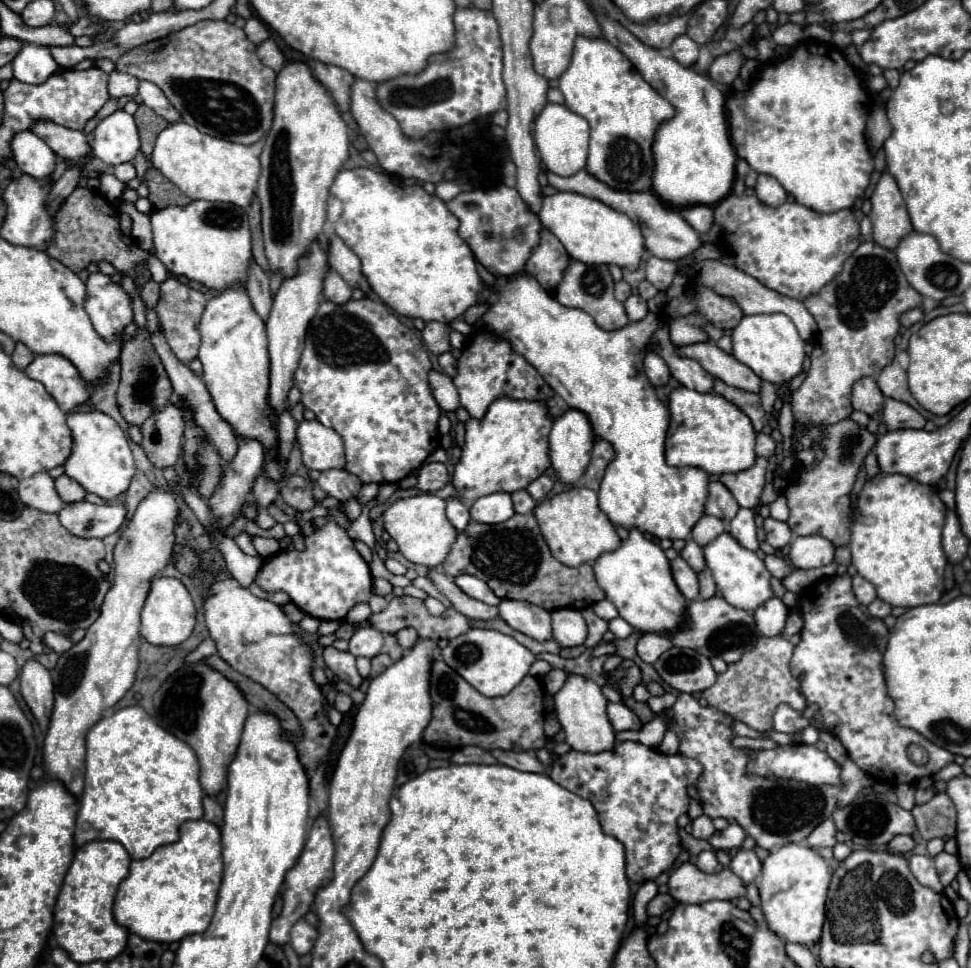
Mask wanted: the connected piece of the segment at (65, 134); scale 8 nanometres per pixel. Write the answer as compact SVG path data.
M41 122L31 128L41 140L45 140L51 150L71 164L79 164L91 156L91 146L85 132L69 130L65 126L57 126L53 122Z

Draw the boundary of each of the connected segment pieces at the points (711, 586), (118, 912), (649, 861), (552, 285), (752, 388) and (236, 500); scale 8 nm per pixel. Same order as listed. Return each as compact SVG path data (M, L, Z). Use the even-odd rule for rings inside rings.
M705 568L699 574L699 596L701 598L711 598L715 592L717 592L717 586L715 586L715 580L711 576L711 570Z
M189 820L177 842L157 848L149 858L133 860L129 876L115 896L115 922L153 942L177 942L209 928L223 880L221 830L207 820Z
M619 742L611 752L587 754L587 752L567 752L555 760L549 778L559 786L571 790L573 794L589 800L599 814L599 822L605 834L617 838L625 846L627 856L627 878L631 882L647 882L657 878L661 872L669 870L681 852L681 842L677 836L677 818L689 812L689 786L697 786L703 766L683 754L661 754L641 742Z
M541 228L539 244L533 248L525 268L519 274L535 276L545 292L555 292L565 276L569 260L571 258L559 238L547 228Z
M701 342L677 348L679 354L697 360L711 376L723 380L727 386L735 386L745 392L759 394L763 380L745 364L741 364L733 354L723 352L715 342Z
M257 440L239 442L237 456L233 462L225 464L221 484L217 486L217 492L207 500L211 512L219 518L217 526L229 526L233 522L233 514L241 510L251 494L255 476L261 474L263 458L265 448Z

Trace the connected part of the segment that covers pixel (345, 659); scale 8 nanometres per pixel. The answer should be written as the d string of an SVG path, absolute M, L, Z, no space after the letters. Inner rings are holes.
M329 646L329 648L325 648L323 658L325 658L325 664L333 670L333 674L335 674L339 680L351 684L353 688L359 688L359 686L361 686L363 678L361 678L359 672L357 672L355 656L353 656L353 654L349 654L349 652L339 652L337 648Z

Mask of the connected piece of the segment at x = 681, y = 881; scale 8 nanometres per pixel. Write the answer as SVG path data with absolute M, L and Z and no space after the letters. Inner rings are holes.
M681 864L669 878L669 894L683 904L703 904L709 900L737 900L747 898L751 906L759 906L759 892L755 882L745 884L731 868L715 874L701 872L695 864Z

